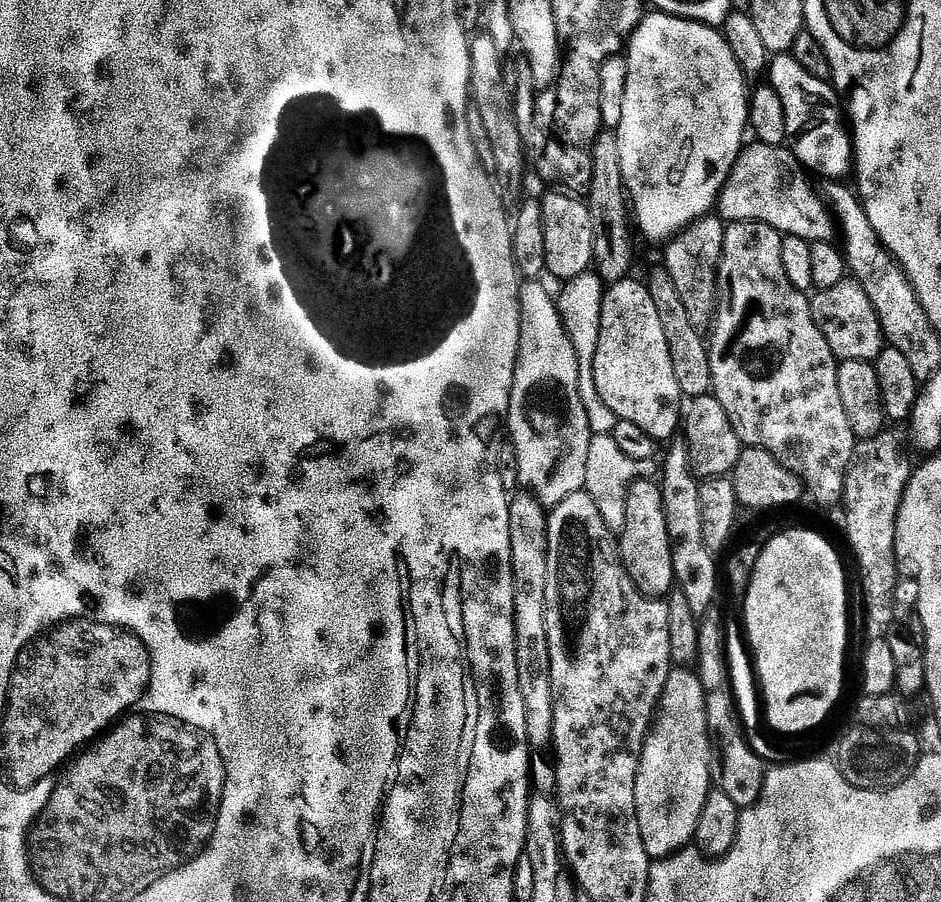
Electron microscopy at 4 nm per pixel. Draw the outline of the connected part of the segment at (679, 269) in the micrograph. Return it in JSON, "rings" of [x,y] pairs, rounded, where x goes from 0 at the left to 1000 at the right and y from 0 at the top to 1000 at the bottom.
{"rings":[[[764,238],[744,239],[743,243],[735,245],[727,256],[719,258],[709,269],[706,277],[705,294],[708,295],[716,310],[721,327],[731,347],[733,359],[745,373],[752,368],[772,328],[766,319],[769,313],[769,302],[765,296],[774,259],[769,252],[772,252],[770,245]]]}

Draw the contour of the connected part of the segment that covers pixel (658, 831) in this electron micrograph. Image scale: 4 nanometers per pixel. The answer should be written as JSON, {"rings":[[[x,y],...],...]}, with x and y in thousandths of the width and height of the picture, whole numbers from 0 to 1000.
{"rings":[[[735,743],[714,745],[704,761],[710,772],[704,767],[699,772],[701,787],[695,796],[701,803],[692,806],[689,826],[681,831],[680,838],[678,834],[680,853],[674,856],[676,906],[682,933],[693,951],[713,949],[739,932],[746,894],[750,894],[750,885],[759,874],[759,829],[757,825],[757,829],[752,826],[755,810],[743,748]]]}

